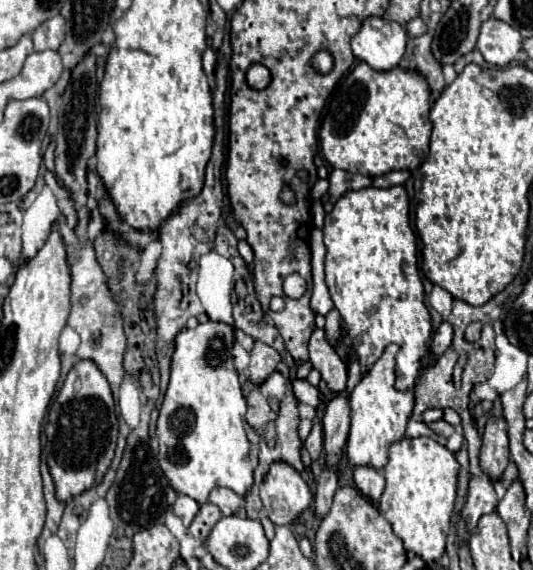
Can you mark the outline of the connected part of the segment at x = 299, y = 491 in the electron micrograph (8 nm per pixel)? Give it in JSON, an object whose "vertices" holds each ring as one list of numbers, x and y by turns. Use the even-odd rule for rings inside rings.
{"vertices":[[273,463,269,477,261,485,261,501,267,509,269,519,275,525,289,525,293,519,301,517,311,505,313,493,305,479,289,465]]}

